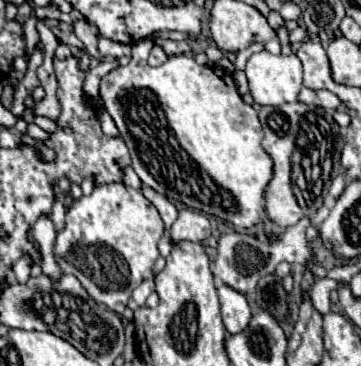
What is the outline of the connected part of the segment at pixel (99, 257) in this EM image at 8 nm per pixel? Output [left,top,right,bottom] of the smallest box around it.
[54,182,164,314]

